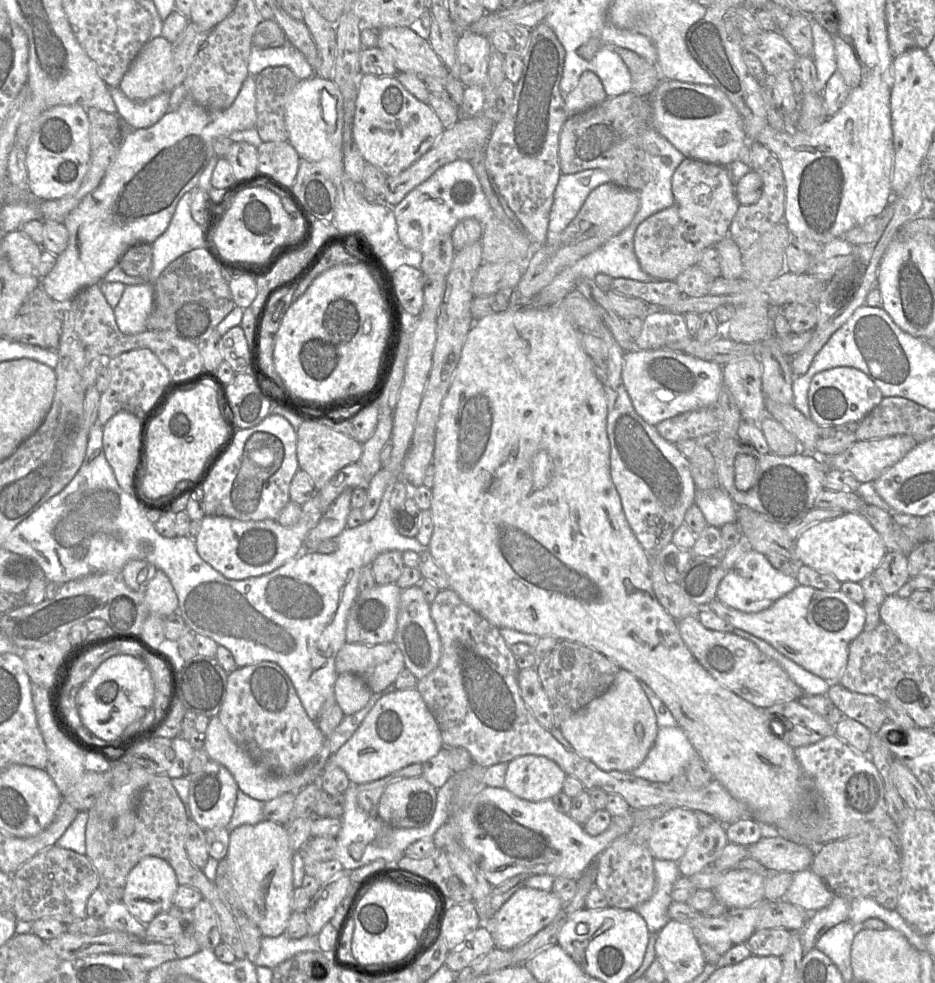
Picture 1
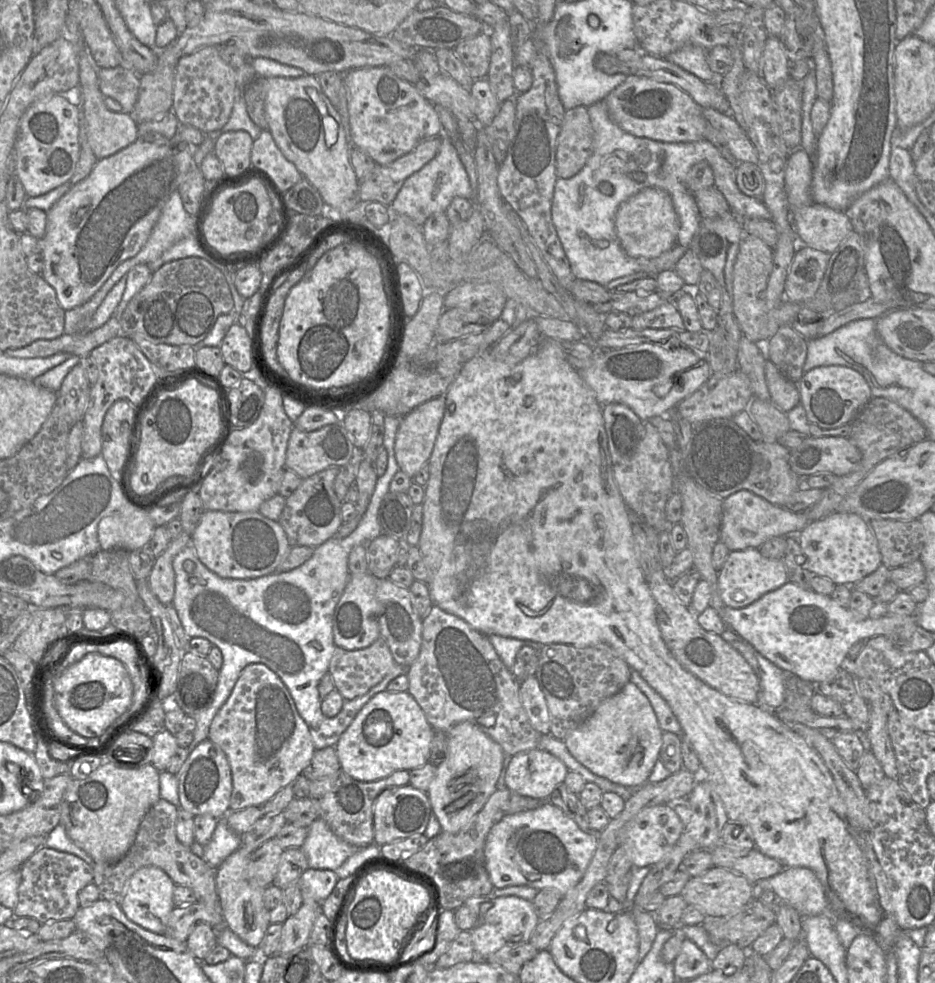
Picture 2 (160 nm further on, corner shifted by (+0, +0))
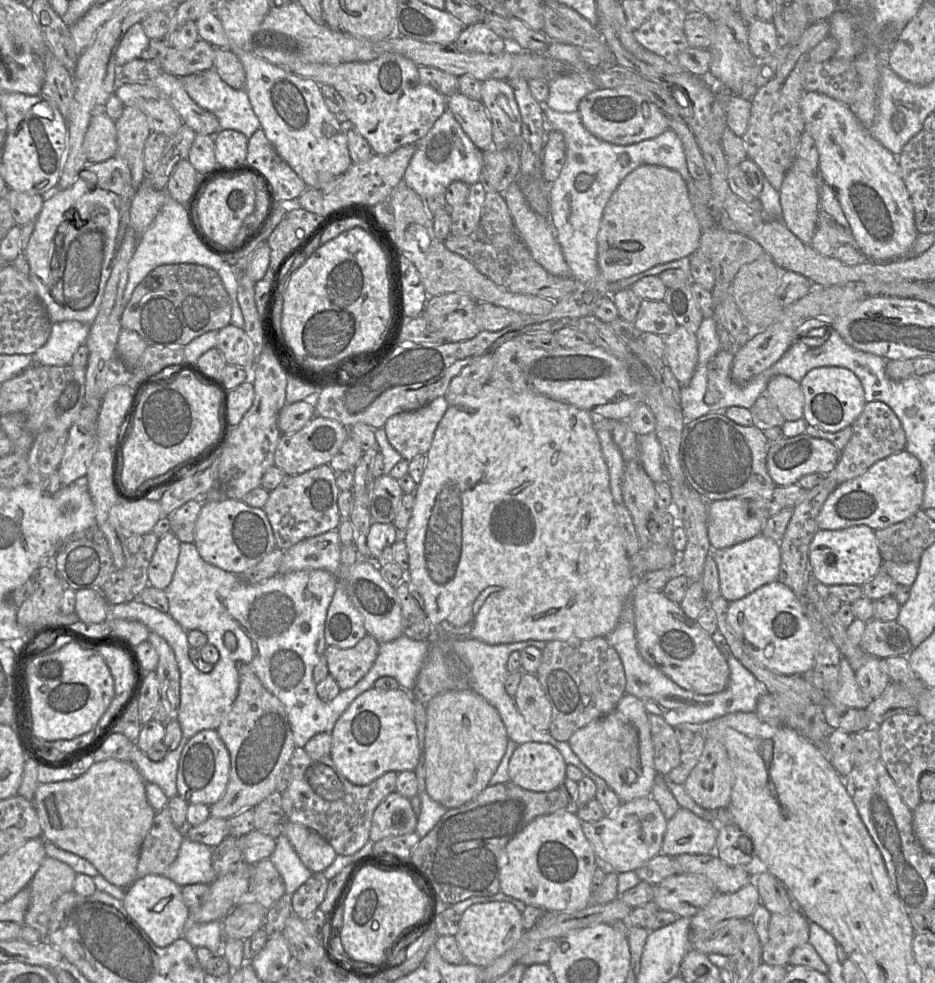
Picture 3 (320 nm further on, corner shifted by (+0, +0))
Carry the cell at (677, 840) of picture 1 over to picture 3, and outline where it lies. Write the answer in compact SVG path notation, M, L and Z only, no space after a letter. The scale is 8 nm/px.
M650 796L622 801L612 814L598 821L581 823L582 831L592 844L598 862L617 873L635 871L661 852L667 828L660 806Z

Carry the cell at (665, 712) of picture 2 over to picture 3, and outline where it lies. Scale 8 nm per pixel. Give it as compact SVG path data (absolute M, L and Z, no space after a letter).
M631 601L624 604L617 626L605 639L616 650L622 661L626 677L626 694L639 698L648 713L662 716L672 727L679 724L690 724L693 728L703 728L707 722L730 713L755 712L759 698L769 693L766 685L758 680L733 655L724 636L718 629L711 637L727 661L730 679L728 686L722 692L708 695L696 694L683 689L642 658L637 648L633 603Z

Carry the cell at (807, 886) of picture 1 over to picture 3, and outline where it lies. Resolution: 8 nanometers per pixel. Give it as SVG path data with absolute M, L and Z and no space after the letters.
M749 882L731 894L717 893L691 918L690 932L702 933L726 919L750 919L760 898L754 882Z

